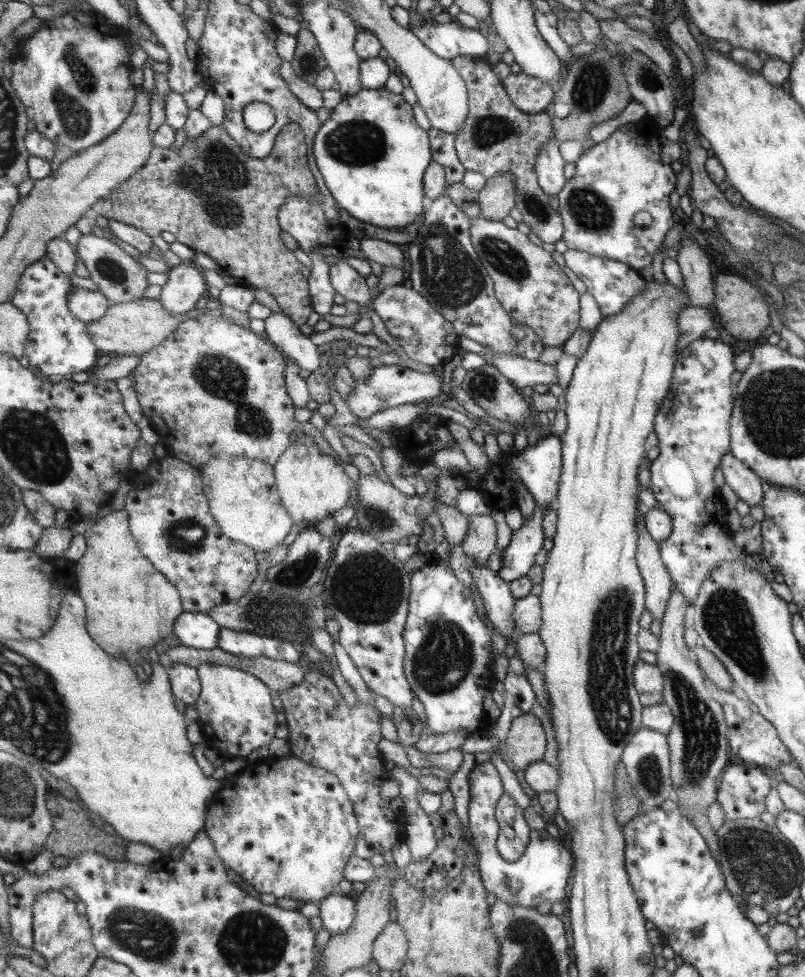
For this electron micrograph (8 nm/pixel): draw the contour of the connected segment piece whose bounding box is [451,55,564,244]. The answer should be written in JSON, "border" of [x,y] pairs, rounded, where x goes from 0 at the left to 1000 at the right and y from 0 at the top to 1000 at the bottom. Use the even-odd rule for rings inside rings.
{"border":[[[569,56],[560,61],[560,66],[575,79],[581,91],[581,117],[575,129],[564,139],[566,159],[579,174],[596,176],[604,182],[622,177],[636,178],[641,192],[640,213],[647,218],[650,229],[653,229],[658,233],[658,237],[665,240],[672,248],[689,250],[692,246],[698,245],[699,227],[696,219],[682,212],[682,203],[671,192],[665,175],[666,160],[670,159],[672,149],[676,149],[677,144],[689,142],[686,137],[684,120],[680,119],[676,114],[665,117],[647,115],[626,93],[625,82],[617,80],[615,75],[610,73],[602,58]]]}

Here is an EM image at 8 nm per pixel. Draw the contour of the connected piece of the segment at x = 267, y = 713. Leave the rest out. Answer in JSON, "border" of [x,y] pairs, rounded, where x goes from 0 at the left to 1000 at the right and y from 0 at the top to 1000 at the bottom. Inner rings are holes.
{"border":[[[267,679],[250,680],[246,684],[251,697],[251,709],[245,718],[246,740],[252,757],[260,764],[275,767],[276,773],[309,774],[314,768],[332,764],[342,749],[342,731],[329,698],[303,685]]]}

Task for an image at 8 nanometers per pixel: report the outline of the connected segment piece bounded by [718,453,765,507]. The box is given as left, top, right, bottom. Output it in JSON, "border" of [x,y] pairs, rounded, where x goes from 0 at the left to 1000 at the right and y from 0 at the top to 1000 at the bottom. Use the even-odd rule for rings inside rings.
{"border":[[[904,464],[894,472],[893,480],[901,494],[929,518],[938,518],[947,513],[949,495],[935,482]]]}

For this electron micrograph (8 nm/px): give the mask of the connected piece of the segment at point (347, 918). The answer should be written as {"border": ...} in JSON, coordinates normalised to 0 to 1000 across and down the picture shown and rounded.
{"border":[[[417,912],[398,922],[395,927],[400,950],[410,958],[426,956],[437,949],[439,942],[442,940],[442,925],[439,925],[439,921],[429,919],[429,916]]]}

